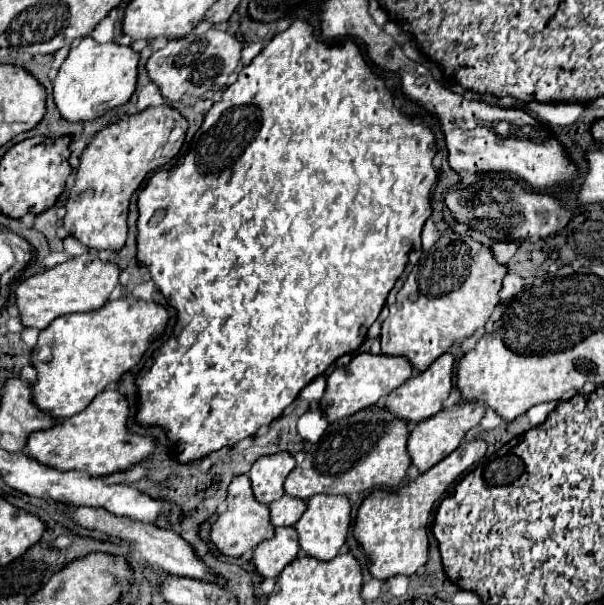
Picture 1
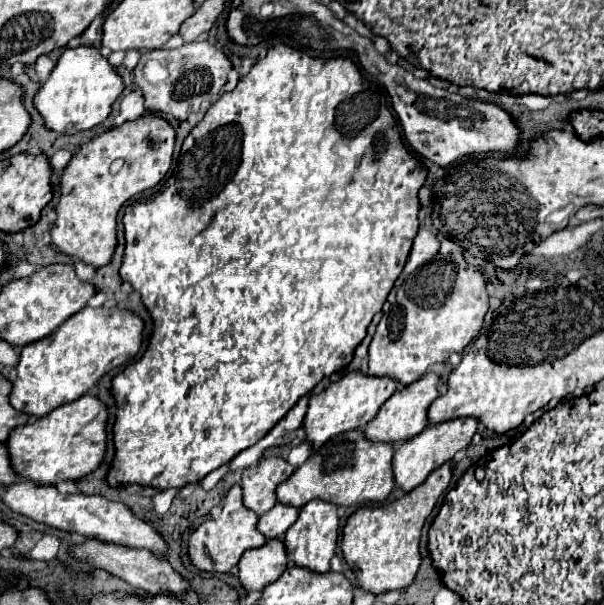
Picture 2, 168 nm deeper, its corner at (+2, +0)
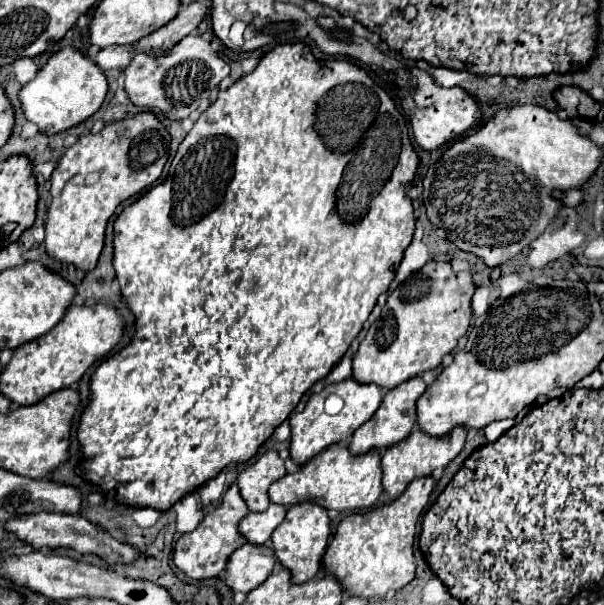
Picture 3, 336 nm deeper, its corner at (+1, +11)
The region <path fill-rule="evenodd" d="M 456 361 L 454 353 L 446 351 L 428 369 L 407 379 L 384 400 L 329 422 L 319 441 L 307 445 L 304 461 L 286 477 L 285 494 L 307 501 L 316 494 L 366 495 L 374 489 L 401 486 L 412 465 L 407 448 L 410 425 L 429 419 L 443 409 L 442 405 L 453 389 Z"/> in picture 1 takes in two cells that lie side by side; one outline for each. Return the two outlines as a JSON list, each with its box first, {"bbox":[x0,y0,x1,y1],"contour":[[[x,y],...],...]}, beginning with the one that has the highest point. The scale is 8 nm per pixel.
[{"bbox":[384,351,457,425],"contour":[[[446,351],[433,361],[432,365],[407,379],[405,383],[400,385],[387,394],[384,399],[385,407],[388,410],[393,411],[400,419],[406,420],[409,425],[413,425],[423,421],[423,419],[429,419],[432,415],[438,414],[438,411],[442,410],[444,401],[448,399],[451,390],[453,389],[453,371],[455,370],[457,357],[454,353]]]},{"bbox":[283,400,412,501],"contour":[[[384,400],[362,408],[353,415],[329,422],[328,428],[319,441],[307,445],[304,461],[300,465],[296,465],[286,477],[283,485],[284,492],[291,497],[307,501],[316,494],[350,496],[358,493],[366,495],[378,488],[397,488],[406,481],[406,473],[412,465],[407,448],[409,435],[408,422],[388,410]]]}]

